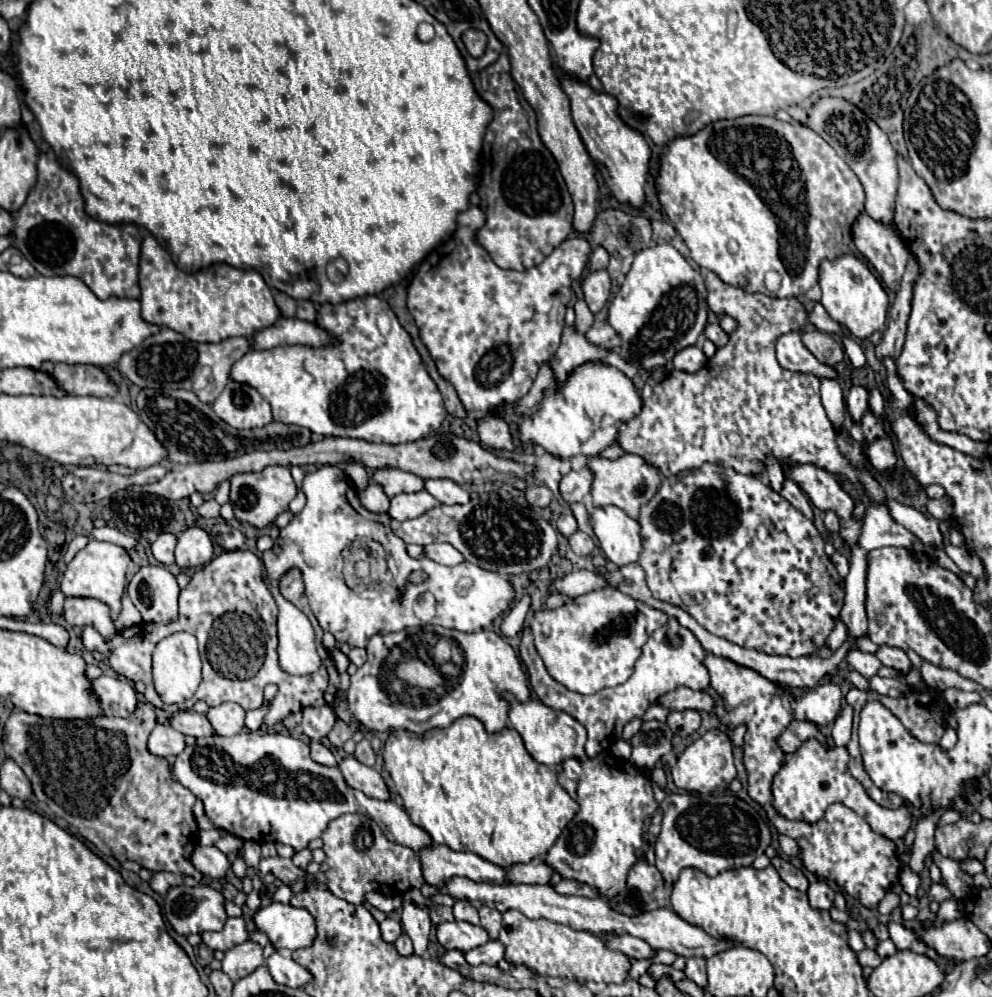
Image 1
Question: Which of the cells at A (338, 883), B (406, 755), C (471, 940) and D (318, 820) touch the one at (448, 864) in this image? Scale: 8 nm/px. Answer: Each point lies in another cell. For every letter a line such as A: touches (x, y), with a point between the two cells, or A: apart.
A: touches (422, 873)
B: touches (470, 852)
C: apart
D: touches (424, 847)

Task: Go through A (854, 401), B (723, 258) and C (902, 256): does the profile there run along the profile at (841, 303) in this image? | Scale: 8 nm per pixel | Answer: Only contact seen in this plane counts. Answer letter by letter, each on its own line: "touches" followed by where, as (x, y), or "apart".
A: apart
B: touches (828, 259)
C: touches (884, 286)

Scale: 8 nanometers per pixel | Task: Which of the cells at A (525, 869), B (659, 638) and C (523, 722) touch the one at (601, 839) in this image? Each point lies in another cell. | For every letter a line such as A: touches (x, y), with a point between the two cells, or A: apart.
A: touches (548, 864)
B: touches (598, 754)
C: touches (575, 758)

